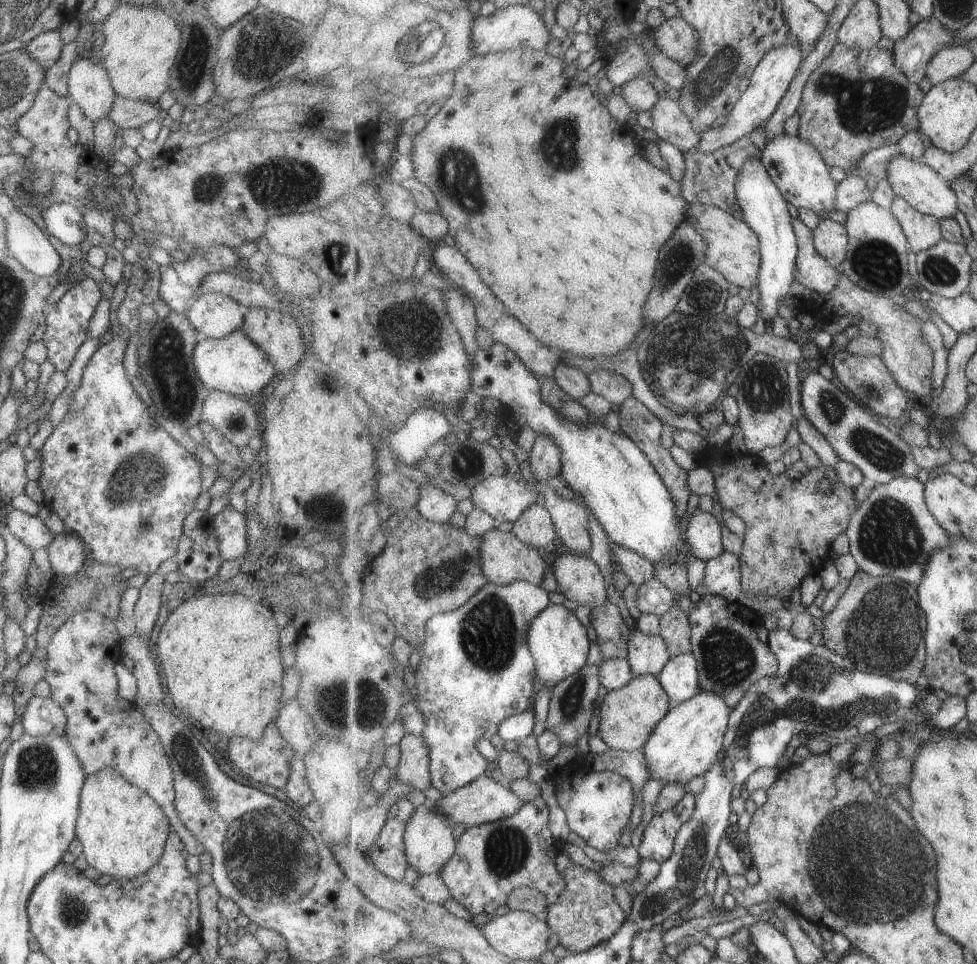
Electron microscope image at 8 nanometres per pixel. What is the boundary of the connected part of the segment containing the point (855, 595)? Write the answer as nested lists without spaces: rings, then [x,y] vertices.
[[[860,569],[823,622],[822,645],[853,660],[858,670],[914,684],[925,675],[929,616],[923,609],[917,585],[890,575],[876,577]]]

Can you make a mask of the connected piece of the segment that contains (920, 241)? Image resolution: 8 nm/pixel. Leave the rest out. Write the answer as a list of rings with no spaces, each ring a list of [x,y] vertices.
[[[896,196],[891,209],[903,223],[911,248],[917,254],[938,246],[945,239],[943,221],[934,215],[920,212],[907,198]]]

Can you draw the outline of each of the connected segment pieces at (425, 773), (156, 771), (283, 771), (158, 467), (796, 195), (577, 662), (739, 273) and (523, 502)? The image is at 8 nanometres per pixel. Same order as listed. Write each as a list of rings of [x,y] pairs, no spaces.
[[[406,734],[400,743],[402,756],[399,781],[416,790],[426,791],[433,786],[432,758],[422,734]]]
[[[83,610],[70,616],[52,636],[47,648],[45,680],[51,688],[51,697],[66,714],[65,736],[85,775],[88,777],[98,770],[112,768],[130,784],[148,792],[169,818],[171,832],[180,836],[188,854],[200,856],[204,846],[200,846],[196,836],[178,816],[174,802],[174,775],[160,736],[134,704],[118,696],[114,667],[124,656],[121,650],[123,641],[115,621],[103,614]]]
[[[272,722],[264,729],[264,736],[256,740],[233,736],[226,742],[228,746],[228,758],[236,764],[244,774],[248,774],[254,782],[270,784],[274,788],[282,790],[287,785],[291,771],[290,764],[297,757],[297,752],[286,742],[280,729]]]
[[[116,335],[110,342],[100,347],[88,360],[87,366],[83,369],[83,377],[79,388],[74,391],[70,398],[70,408],[65,418],[54,427],[53,432],[47,438],[42,447],[42,465],[41,475],[37,480],[42,494],[44,495],[45,504],[58,514],[60,520],[64,522],[64,530],[76,534],[89,554],[92,554],[94,560],[100,564],[118,566],[122,568],[136,568],[144,574],[151,575],[158,571],[158,566],[176,555],[180,536],[184,532],[184,518],[196,508],[196,499],[202,490],[202,466],[201,462],[190,454],[188,450],[177,442],[165,429],[160,428],[155,415],[150,414],[149,401],[146,393],[137,383],[131,383],[124,370],[124,350],[127,346],[127,338]]]
[[[784,132],[780,138],[767,144],[762,158],[770,176],[780,186],[780,190],[788,202],[791,202],[798,209],[806,207],[818,212],[818,214],[836,211],[839,182],[834,180],[832,168],[819,147],[804,140],[800,135],[789,135]]]
[[[552,603],[535,618],[531,630],[531,648],[536,656],[535,682],[538,691],[542,688],[554,692],[566,678],[570,678],[576,672],[580,673],[588,664],[592,644],[588,628],[582,624],[574,610],[570,610],[564,604]]]
[[[702,202],[692,203],[689,218],[694,218],[698,222],[698,232],[704,234],[708,240],[708,252],[706,252],[706,265],[719,270],[732,283],[742,288],[752,290],[759,284],[763,257],[761,250],[760,235],[756,234],[752,225],[745,219],[736,218],[732,212],[727,212],[723,208],[702,204]]]
[[[506,475],[490,476],[476,486],[472,496],[475,506],[489,513],[497,522],[515,523],[531,506],[541,502],[538,488]]]

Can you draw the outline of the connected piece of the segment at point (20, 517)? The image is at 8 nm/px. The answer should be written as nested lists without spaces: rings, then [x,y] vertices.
[[[12,509],[6,516],[6,526],[33,551],[47,548],[54,534],[38,515],[29,515],[18,509]]]

